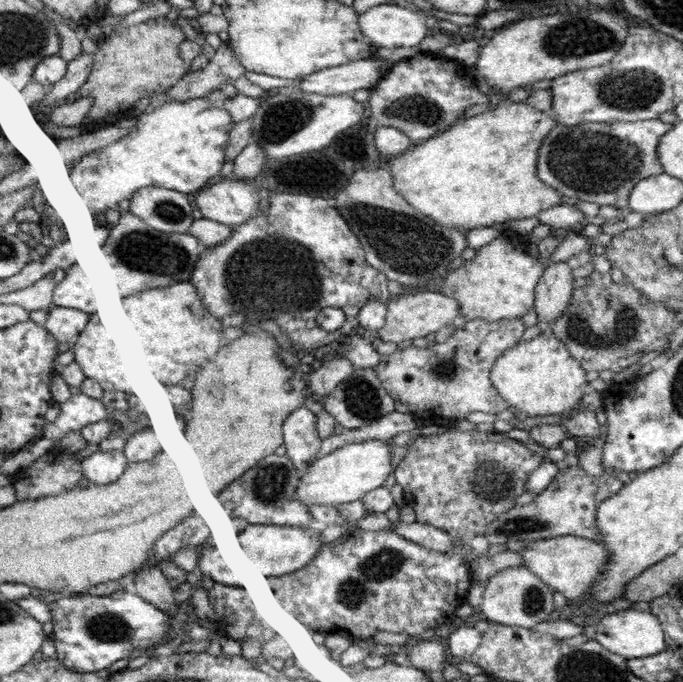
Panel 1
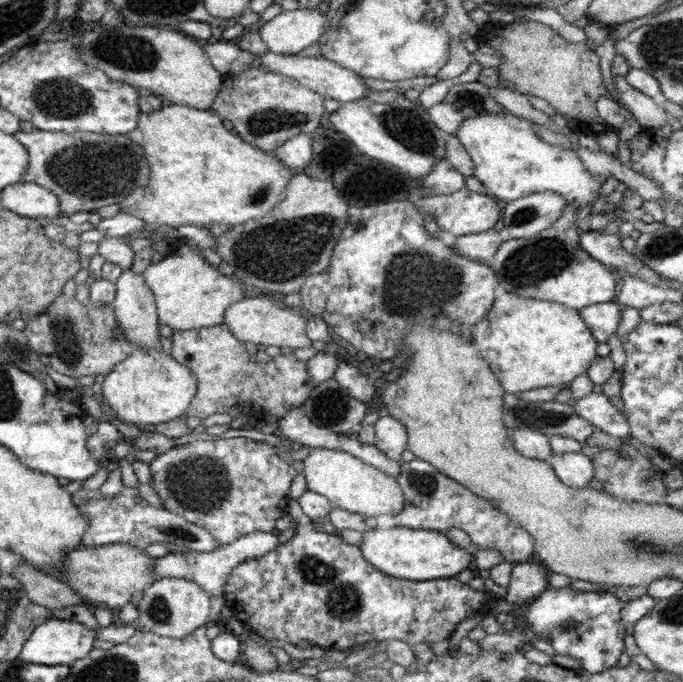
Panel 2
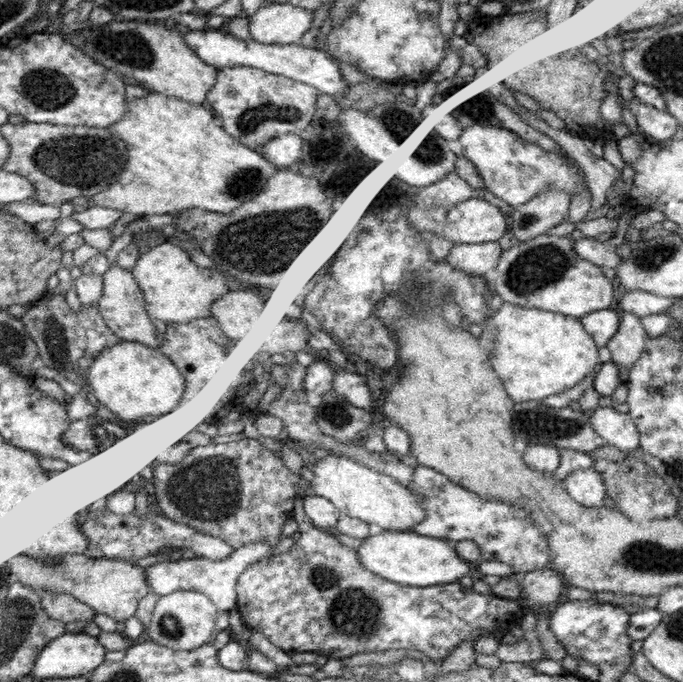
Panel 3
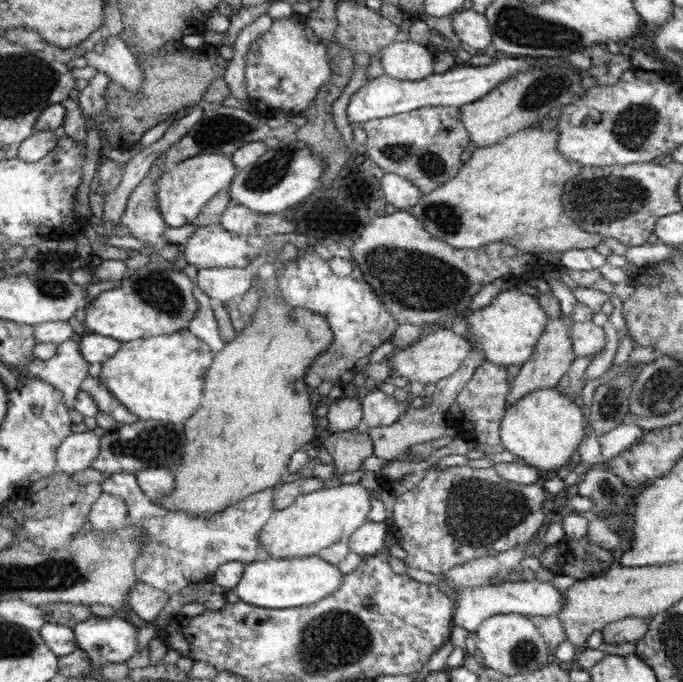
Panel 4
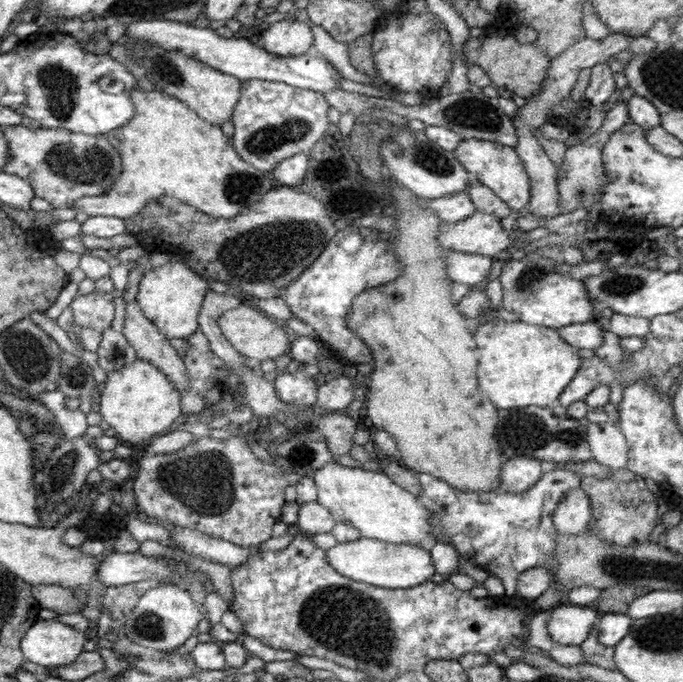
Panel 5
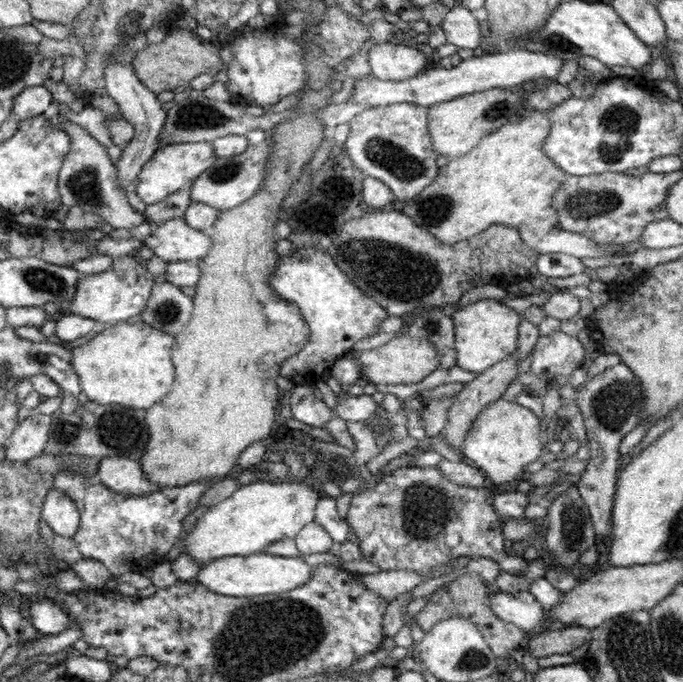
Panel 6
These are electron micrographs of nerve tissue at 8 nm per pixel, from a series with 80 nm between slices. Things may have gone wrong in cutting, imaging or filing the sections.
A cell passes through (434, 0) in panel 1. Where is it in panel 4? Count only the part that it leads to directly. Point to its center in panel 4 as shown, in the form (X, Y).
(472, 28)

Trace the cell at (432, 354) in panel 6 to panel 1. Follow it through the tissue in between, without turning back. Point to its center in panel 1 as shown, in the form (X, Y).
(410, 318)

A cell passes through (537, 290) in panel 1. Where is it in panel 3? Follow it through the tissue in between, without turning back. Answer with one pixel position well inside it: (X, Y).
(123, 306)

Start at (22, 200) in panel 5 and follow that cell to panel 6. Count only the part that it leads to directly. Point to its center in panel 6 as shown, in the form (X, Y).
(665, 233)

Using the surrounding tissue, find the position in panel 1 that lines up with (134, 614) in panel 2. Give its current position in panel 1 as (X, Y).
(557, 609)

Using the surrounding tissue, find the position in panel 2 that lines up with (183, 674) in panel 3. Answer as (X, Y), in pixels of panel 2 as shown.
(174, 665)

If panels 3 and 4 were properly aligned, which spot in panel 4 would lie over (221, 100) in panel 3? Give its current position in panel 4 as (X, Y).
(456, 138)

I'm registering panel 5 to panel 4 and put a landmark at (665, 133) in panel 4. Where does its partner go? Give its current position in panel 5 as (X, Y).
(33, 96)

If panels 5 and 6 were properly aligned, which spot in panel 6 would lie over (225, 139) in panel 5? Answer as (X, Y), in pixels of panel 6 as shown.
(441, 166)

